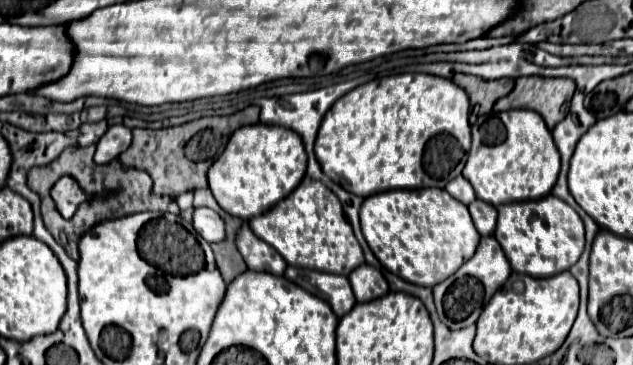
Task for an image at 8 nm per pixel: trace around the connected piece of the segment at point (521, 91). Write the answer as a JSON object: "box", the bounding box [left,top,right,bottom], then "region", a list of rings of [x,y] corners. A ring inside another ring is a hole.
{"box":[494,77,574,129],"region":[[[518,77],[516,79],[516,87],[502,97],[500,101],[496,101],[494,111],[508,111],[508,109],[532,109],[542,113],[548,129],[554,129],[556,123],[560,123],[566,115],[568,109],[562,109],[562,105],[558,103],[568,103],[570,107],[570,99],[574,95],[574,81],[568,79],[568,83],[560,85],[560,91],[566,89],[566,97],[564,93],[558,93],[558,79],[556,85],[552,87],[552,83],[548,83],[548,79],[544,77]]]}

